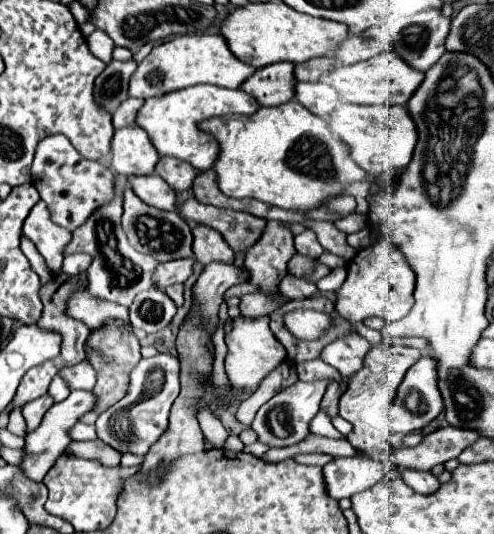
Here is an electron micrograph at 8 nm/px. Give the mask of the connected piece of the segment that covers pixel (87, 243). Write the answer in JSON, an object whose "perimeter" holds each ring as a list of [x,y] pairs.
{"perimeter":[[[115,175],[115,197],[107,205],[101,205],[99,209],[95,209],[95,213],[91,213],[91,217],[79,229],[73,231],[73,239],[67,245],[65,253],[85,251],[93,257],[93,263],[89,267],[89,293],[93,293],[93,297],[129,307],[137,293],[155,287],[151,281],[151,275],[159,261],[155,261],[151,255],[139,253],[127,241],[127,235],[121,227],[121,215],[123,215],[121,205],[123,205],[125,183],[127,183],[127,177]]]}

